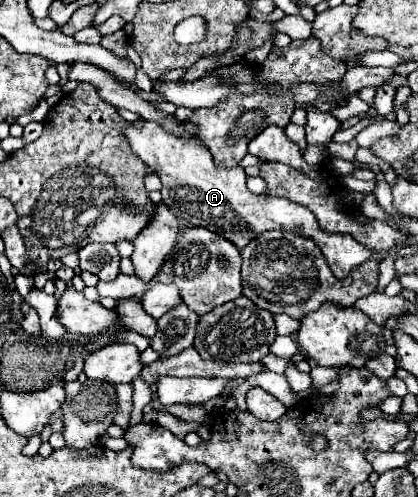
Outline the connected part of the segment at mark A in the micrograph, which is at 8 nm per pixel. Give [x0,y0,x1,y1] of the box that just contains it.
[123,117,371,277]

